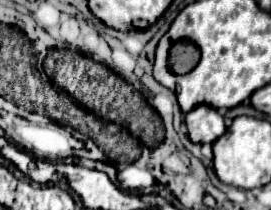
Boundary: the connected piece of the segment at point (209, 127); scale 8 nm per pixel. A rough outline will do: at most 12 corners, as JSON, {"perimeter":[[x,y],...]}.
{"perimeter":[[209,105],[189,111],[185,125],[193,143],[215,143],[227,129]]}

